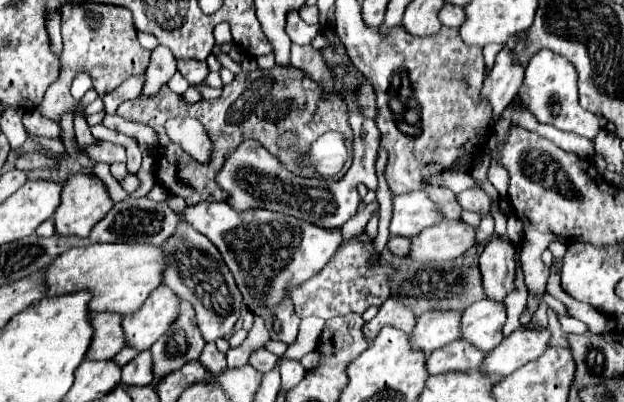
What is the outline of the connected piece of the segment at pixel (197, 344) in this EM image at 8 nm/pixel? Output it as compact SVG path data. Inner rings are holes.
M181 301L181 307L181 315L171 325L171 329L151 347L153 383L157 383L161 375L169 375L169 371L177 371L177 367L197 359L205 347L191 305Z

